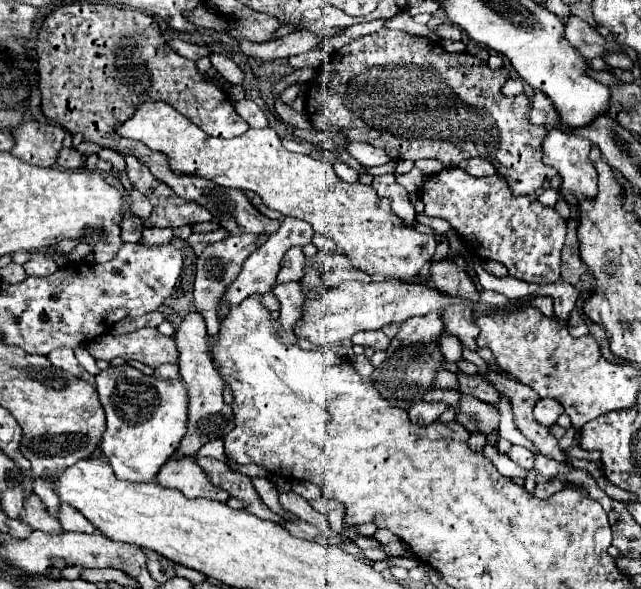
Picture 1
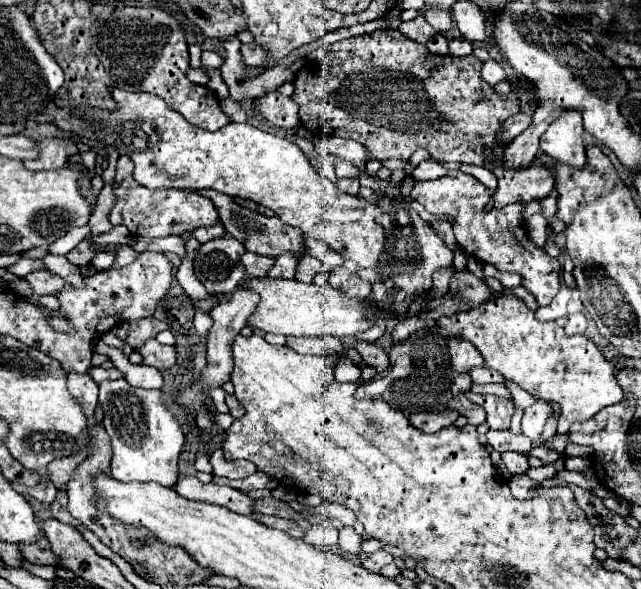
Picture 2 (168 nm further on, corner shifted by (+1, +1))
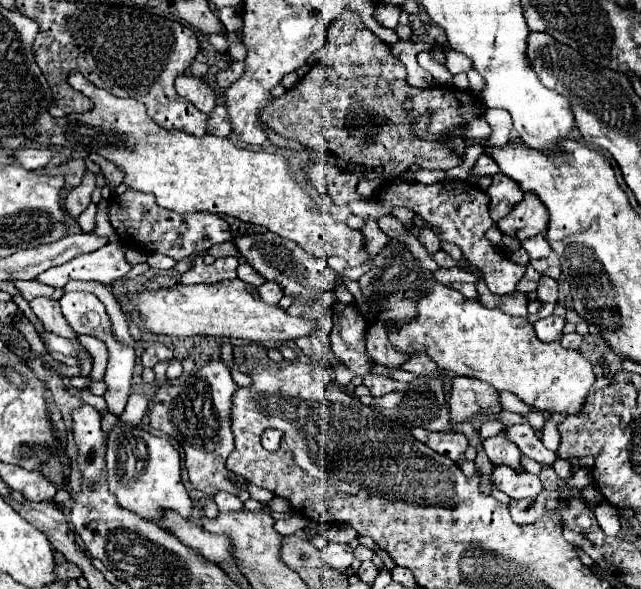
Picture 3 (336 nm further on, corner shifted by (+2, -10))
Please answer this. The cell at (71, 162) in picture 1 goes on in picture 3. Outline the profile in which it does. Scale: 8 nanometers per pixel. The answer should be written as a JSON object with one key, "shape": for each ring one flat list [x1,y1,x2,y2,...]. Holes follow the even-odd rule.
{"shape":[[88,172,88,174,84,176,82,184,76,186,76,188,72,188,72,190,68,192,64,206,66,206,66,212,68,212,70,218,76,220,76,218,86,210,86,206,90,204,90,196,92,196,92,190,94,190,94,188,96,188,96,178,94,178,92,172]]}

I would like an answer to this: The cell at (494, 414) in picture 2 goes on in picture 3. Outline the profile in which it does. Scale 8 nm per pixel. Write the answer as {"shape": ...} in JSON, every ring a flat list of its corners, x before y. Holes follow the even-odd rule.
{"shape":[[504,432,494,438,486,438,484,450,494,466,510,466,516,472,524,472,524,466,520,464,522,454,516,448,516,444,512,444,510,440,504,440]]}

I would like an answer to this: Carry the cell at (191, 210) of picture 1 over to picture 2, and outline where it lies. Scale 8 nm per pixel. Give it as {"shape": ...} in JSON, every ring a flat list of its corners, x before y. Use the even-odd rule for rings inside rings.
{"shape":[[119,157,117,163,117,203,109,213,109,221,113,225,125,225,131,235,141,237,165,237,165,235,181,235,185,231,193,231,197,227,207,227,219,221,219,215,213,203,207,197,201,197,195,191,181,189,147,189,133,179,133,161,129,157]]}

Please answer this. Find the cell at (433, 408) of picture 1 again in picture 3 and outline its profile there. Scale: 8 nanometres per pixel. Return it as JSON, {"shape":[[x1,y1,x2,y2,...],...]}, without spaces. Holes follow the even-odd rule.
{"shape":[[414,428,412,434,422,444,426,444,432,450,448,456,454,462,458,462,468,448,468,438,460,432,430,432,424,428]]}

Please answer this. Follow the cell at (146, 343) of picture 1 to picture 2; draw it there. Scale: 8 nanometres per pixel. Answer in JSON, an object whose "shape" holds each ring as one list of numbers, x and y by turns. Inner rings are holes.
{"shape":[[147,339,141,347,135,349,143,355,143,363,157,367,157,369,169,369,173,367,177,359,177,351,171,345,161,345,157,339]]}

